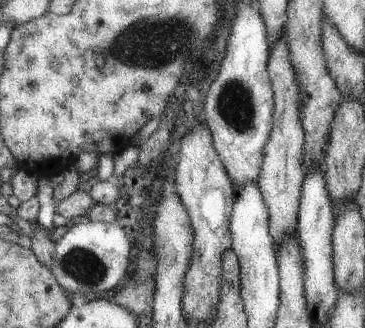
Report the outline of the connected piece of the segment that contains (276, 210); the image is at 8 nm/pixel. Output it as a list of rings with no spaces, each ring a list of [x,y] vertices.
[[[279,38],[270,48],[268,61],[266,62],[268,79],[273,91],[274,109],[272,112],[272,127],[262,148],[263,160],[256,180],[257,188],[261,193],[269,215],[268,231],[269,236],[272,236],[276,250],[277,244],[295,230],[300,186],[305,175],[302,165],[304,134],[298,119],[298,108],[300,106],[298,92],[300,89],[288,54],[289,49],[286,41]]]

